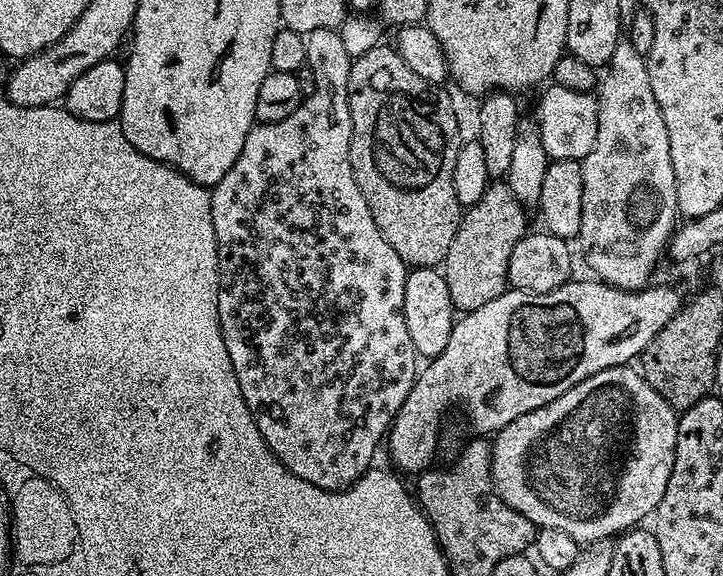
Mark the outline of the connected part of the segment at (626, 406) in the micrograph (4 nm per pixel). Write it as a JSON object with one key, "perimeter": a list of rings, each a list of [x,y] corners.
{"perimeter":[[[621,366],[618,368],[607,368],[582,382],[578,382],[566,394],[554,398],[546,406],[538,410],[530,410],[530,414],[522,414],[514,418],[505,428],[495,433],[491,441],[492,446],[492,486],[496,493],[518,514],[530,518],[530,522],[536,525],[537,529],[553,528],[554,530],[566,530],[570,538],[574,538],[581,545],[594,542],[596,539],[615,537],[623,534],[644,522],[644,519],[651,517],[657,506],[662,502],[662,494],[666,494],[666,482],[670,482],[670,470],[674,470],[674,454],[676,453],[676,439],[678,438],[677,409],[671,408],[658,394],[658,390],[650,386],[644,377],[635,367]]]}

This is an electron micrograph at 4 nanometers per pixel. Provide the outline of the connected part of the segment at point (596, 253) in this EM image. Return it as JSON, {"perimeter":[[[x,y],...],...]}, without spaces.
{"perimeter":[[[626,36],[620,38],[604,71],[606,74],[603,73],[598,84],[598,138],[594,138],[594,150],[586,154],[580,166],[584,189],[578,244],[584,247],[585,262],[596,271],[593,272],[595,279],[627,292],[638,292],[649,287],[651,280],[648,279],[678,227],[670,138],[654,90],[650,90],[647,59],[638,54]]]}

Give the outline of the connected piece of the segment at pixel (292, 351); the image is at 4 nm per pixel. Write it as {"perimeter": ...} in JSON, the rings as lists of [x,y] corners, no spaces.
{"perimeter":[[[323,28],[307,33],[308,63],[315,79],[312,94],[304,97],[304,101],[290,114],[290,118],[282,118],[282,122],[273,124],[257,123],[246,134],[246,142],[242,146],[242,154],[238,154],[238,162],[226,170],[226,178],[211,189],[212,217],[214,218],[214,234],[218,246],[218,262],[220,263],[220,289],[218,290],[218,318],[220,333],[226,342],[226,354],[230,354],[230,362],[234,362],[234,374],[238,378],[238,386],[242,386],[242,398],[246,398],[246,406],[270,450],[298,478],[318,486],[322,490],[341,492],[358,478],[362,478],[369,468],[373,467],[376,447],[385,443],[389,428],[400,413],[402,402],[406,402],[406,394],[414,386],[418,375],[418,357],[414,350],[414,342],[410,342],[410,330],[406,330],[404,317],[404,299],[406,298],[406,278],[410,271],[409,265],[398,258],[398,253],[386,238],[382,238],[382,230],[374,222],[370,214],[370,206],[366,206],[366,198],[362,198],[362,190],[358,190],[358,182],[354,178],[354,170],[350,162],[350,138],[352,123],[350,122],[350,102],[348,101],[348,79],[353,57],[346,54],[346,45],[342,43],[339,31],[334,28]]]}

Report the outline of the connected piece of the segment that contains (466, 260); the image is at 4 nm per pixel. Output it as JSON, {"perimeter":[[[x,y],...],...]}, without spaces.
{"perimeter":[[[504,182],[489,183],[488,189],[484,191],[479,202],[461,215],[458,234],[454,234],[454,242],[450,242],[450,250],[442,265],[446,286],[450,286],[453,309],[461,313],[473,312],[478,310],[478,306],[486,306],[486,302],[494,302],[494,298],[509,291],[510,250],[514,250],[514,246],[518,246],[518,242],[529,231],[527,215],[529,216],[529,213],[524,205],[518,202],[518,198],[514,198],[514,194]]]}

